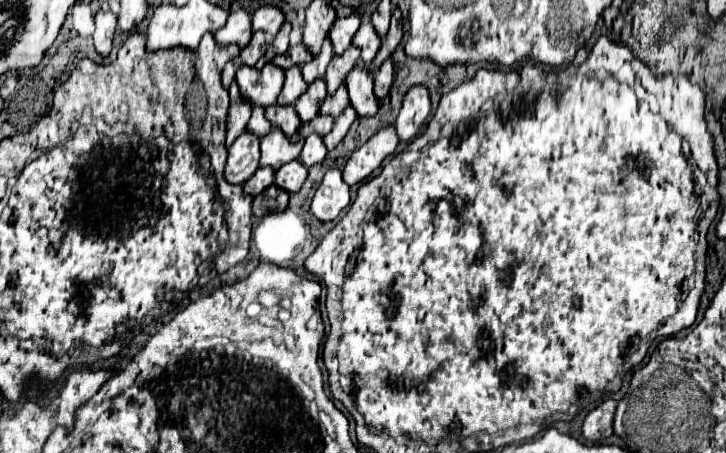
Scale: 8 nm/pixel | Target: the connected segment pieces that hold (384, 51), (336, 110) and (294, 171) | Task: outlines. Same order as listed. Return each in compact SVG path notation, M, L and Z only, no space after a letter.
M396 7L396 9L392 11L390 29L388 29L388 33L386 33L386 37L384 37L384 41L382 41L382 47L380 47L378 55L374 57L374 65L376 65L376 67L380 67L380 63L384 63L384 61L394 53L394 49L396 49L396 47L400 45L400 41L402 41L402 35L404 35L404 29L402 29L402 13L400 13L400 9Z
M346 85L338 87L338 91L334 95L328 95L320 107L320 113L324 115L332 115L338 117L346 107L350 105L350 97L346 95Z
M296 159L296 161L290 161L276 171L274 185L286 189L288 193L296 193L296 191L300 191L306 177L308 177L308 167L300 159Z

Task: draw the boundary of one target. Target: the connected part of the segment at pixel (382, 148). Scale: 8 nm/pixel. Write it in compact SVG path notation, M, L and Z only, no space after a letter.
M386 125L382 127L374 137L370 137L362 147L358 147L346 167L342 169L342 175L344 175L344 181L348 185L356 185L360 183L362 179L366 179L374 169L378 169L382 165L382 161L392 155L398 147L400 139L398 139L398 133L394 131L394 125Z

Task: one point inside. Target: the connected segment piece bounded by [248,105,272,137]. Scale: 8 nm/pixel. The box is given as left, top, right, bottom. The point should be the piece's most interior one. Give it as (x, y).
(257, 124)

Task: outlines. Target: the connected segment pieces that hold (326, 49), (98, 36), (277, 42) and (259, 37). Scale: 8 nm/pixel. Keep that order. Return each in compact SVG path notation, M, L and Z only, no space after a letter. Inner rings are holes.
M326 39L324 45L322 45L322 51L310 63L306 63L302 67L302 75L304 75L306 83L312 83L312 81L320 79L324 75L324 71L326 71L326 67L328 67L332 57L334 57L334 47L332 47L330 39Z
M98 11L96 13L96 31L94 31L94 45L100 55L108 55L112 49L112 39L116 31L116 15L112 11Z
M286 21L284 25L282 25L282 29L280 29L280 33L276 35L276 39L274 39L274 47L276 47L276 53L286 53L288 51L288 47L290 47L290 43L288 43L288 35L290 35L290 29L292 29L292 25Z
M262 31L254 33L254 35L252 35L252 41L242 49L242 53L240 53L240 57L238 57L240 65L250 65L250 67L254 67L256 61L266 53L266 49L268 49L266 35L262 35Z

